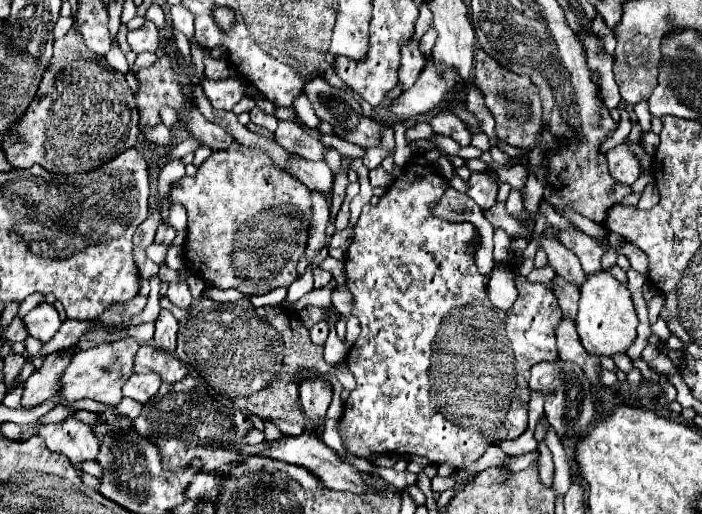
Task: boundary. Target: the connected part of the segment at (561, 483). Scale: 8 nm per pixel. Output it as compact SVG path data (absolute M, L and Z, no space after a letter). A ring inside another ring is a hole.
M546 425L546 437L544 437L544 443L546 447L550 449L552 457L554 457L554 467L556 467L556 473L554 473L554 485L552 485L552 491L556 497L562 497L568 487L570 487L570 461L566 457L566 451L560 443L560 439L556 437L556 431Z

